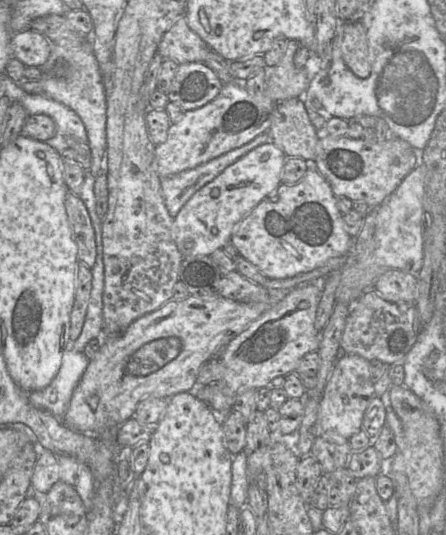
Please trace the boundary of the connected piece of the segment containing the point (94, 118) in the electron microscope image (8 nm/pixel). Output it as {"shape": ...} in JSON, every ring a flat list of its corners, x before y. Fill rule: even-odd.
{"shape":[[94,31,87,34,85,40,58,41,56,43,52,43,50,56,47,62,41,68,43,76,41,80,38,81,41,81,43,84,43,94,69,107,81,118,87,131,87,143,89,144,92,153,90,171,93,175,97,176,100,173,107,174,108,172,106,136,107,101,99,65,93,53,93,43],[61,64,65,64,68,66,68,72,64,76,57,76,56,70]]}

